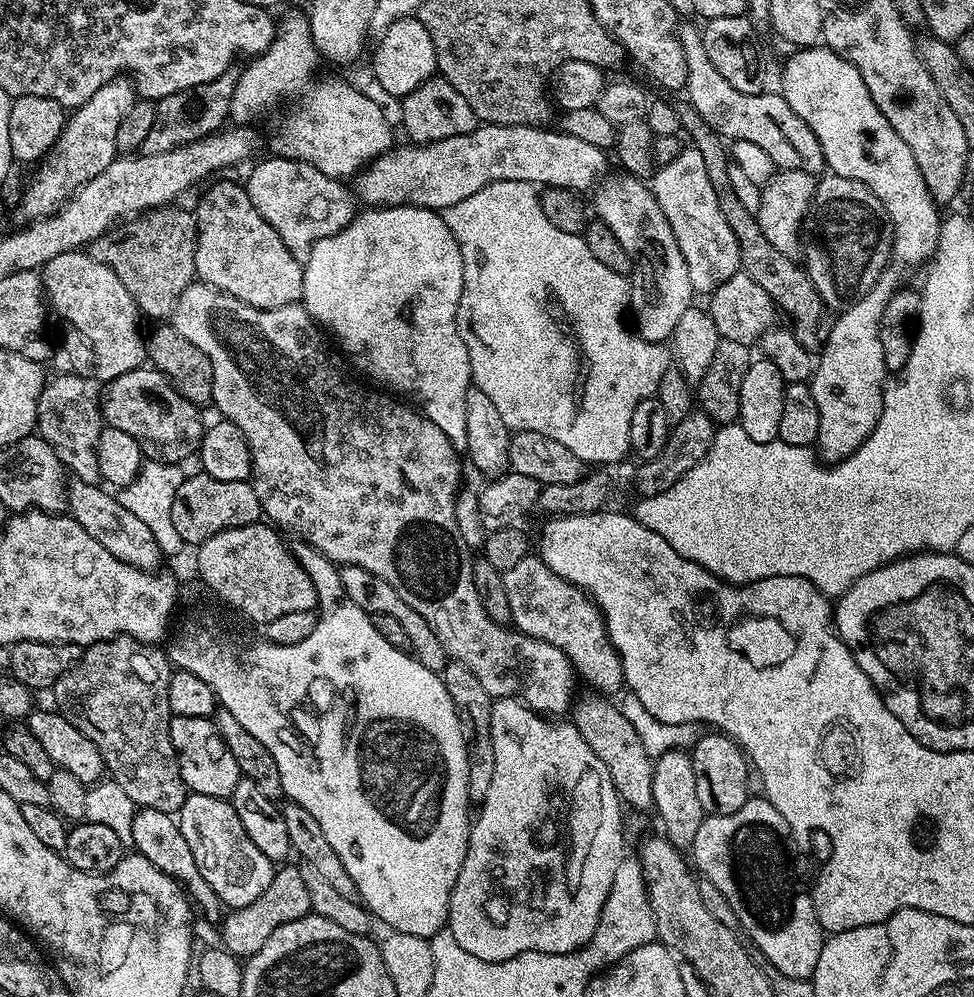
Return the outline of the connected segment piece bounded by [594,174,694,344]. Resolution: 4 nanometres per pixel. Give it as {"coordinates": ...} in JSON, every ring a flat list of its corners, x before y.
{"coordinates":[[609,175,596,185,594,212,603,224,614,230,618,242,622,242,632,259,630,316,632,312,636,319,634,331,643,340,658,344,671,337,678,318,693,307,690,274,686,274,686,258,682,258,682,250,678,250,674,230,670,230,670,222,666,222,666,214,662,214,662,206,658,206,651,187,634,176,619,175]]}

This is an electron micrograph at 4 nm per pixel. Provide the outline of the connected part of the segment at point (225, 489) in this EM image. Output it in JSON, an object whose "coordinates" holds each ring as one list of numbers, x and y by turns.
{"coordinates":[[203,474,189,475,182,482,182,486,178,486,178,494,174,494,174,530,178,530,178,538,182,538,188,546,198,546,206,542,206,538,214,538,214,534,222,530,257,523,261,516,258,494,246,480,218,482,218,478,210,478]]}

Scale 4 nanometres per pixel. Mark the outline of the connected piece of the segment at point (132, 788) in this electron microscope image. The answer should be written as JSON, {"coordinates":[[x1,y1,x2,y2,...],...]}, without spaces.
{"coordinates":[[116,636,112,640,103,640,89,644,80,653,80,661,70,671,59,676,50,689,50,695,56,699,55,711,61,712,70,722,78,726,104,759,107,775,137,806,137,809,149,808,163,812,179,813,186,802,189,791,178,766,174,742,170,742,170,678,174,665,163,647,147,644,129,636]]}

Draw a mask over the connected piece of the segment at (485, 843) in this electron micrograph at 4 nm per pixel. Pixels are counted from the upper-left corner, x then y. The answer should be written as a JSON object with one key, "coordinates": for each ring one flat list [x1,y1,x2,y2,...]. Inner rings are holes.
{"coordinates":[[501,696,493,699,490,714,490,734,494,746,494,778,491,779,490,790,479,805,480,817,468,829,468,849,462,862,462,870,458,870,458,882,454,882,454,890,450,894,448,922,446,930,454,934,454,942,466,950,466,954,474,954,474,958,482,958,486,962,506,962,523,952,541,952,542,954,566,954,576,952,590,938,594,938,594,930,598,930,598,922,602,914,602,906,606,906,606,898,610,894,610,886,614,886,614,874,618,874,618,866,626,859,624,852,624,832,620,829,620,808,622,801,614,790,614,782,610,782,610,770,602,766,598,754,586,746,586,738,578,734,578,730,570,722,553,722,532,708,524,705,523,700,515,696]]}

